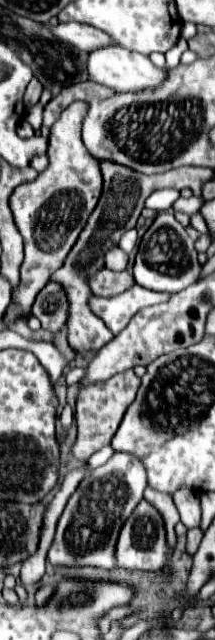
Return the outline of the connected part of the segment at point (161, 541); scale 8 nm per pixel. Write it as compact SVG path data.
M141 501L133 513L129 515L129 519L123 523L121 533L117 537L117 545L115 545L115 557L117 557L117 565L125 567L125 569L145 569L145 571L159 571L167 557L171 553L171 547L167 543L167 535L165 535L165 521L161 517L161 513L157 509L153 509L153 505L149 501Z

